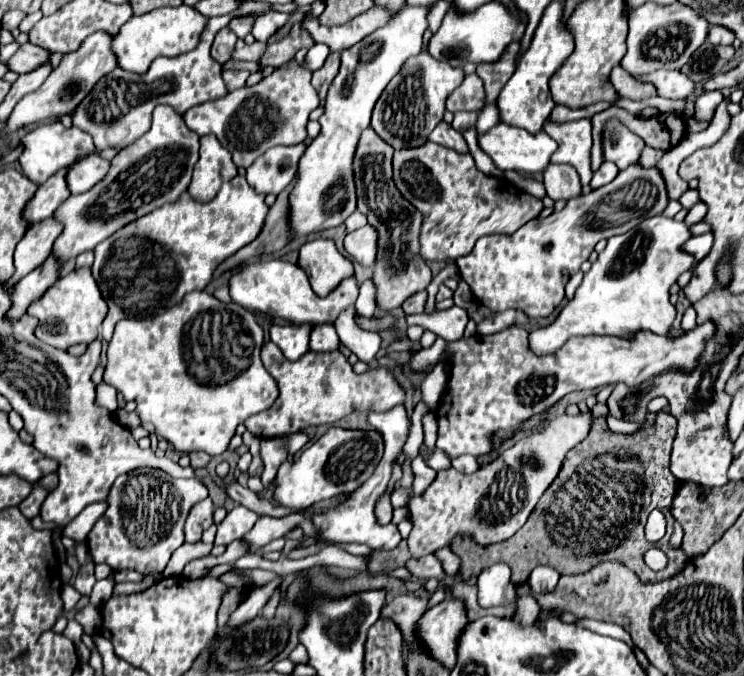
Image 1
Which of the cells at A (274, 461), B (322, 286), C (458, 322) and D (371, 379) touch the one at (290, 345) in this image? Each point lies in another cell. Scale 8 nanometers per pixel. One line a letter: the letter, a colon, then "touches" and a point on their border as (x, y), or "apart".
A: apart
B: apart
C: apart
D: touches (283, 352)

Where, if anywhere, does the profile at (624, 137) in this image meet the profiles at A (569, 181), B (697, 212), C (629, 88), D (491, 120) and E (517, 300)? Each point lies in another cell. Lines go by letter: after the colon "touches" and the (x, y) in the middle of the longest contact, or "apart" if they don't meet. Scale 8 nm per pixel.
A: apart
B: apart
C: apart
D: apart
E: touches (628, 165)

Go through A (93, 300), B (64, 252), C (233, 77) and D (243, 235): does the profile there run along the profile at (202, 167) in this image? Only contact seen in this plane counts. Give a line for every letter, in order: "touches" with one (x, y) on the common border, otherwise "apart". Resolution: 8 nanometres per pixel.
A: apart
B: touches (195, 164)
C: apart
D: touches (215, 194)

